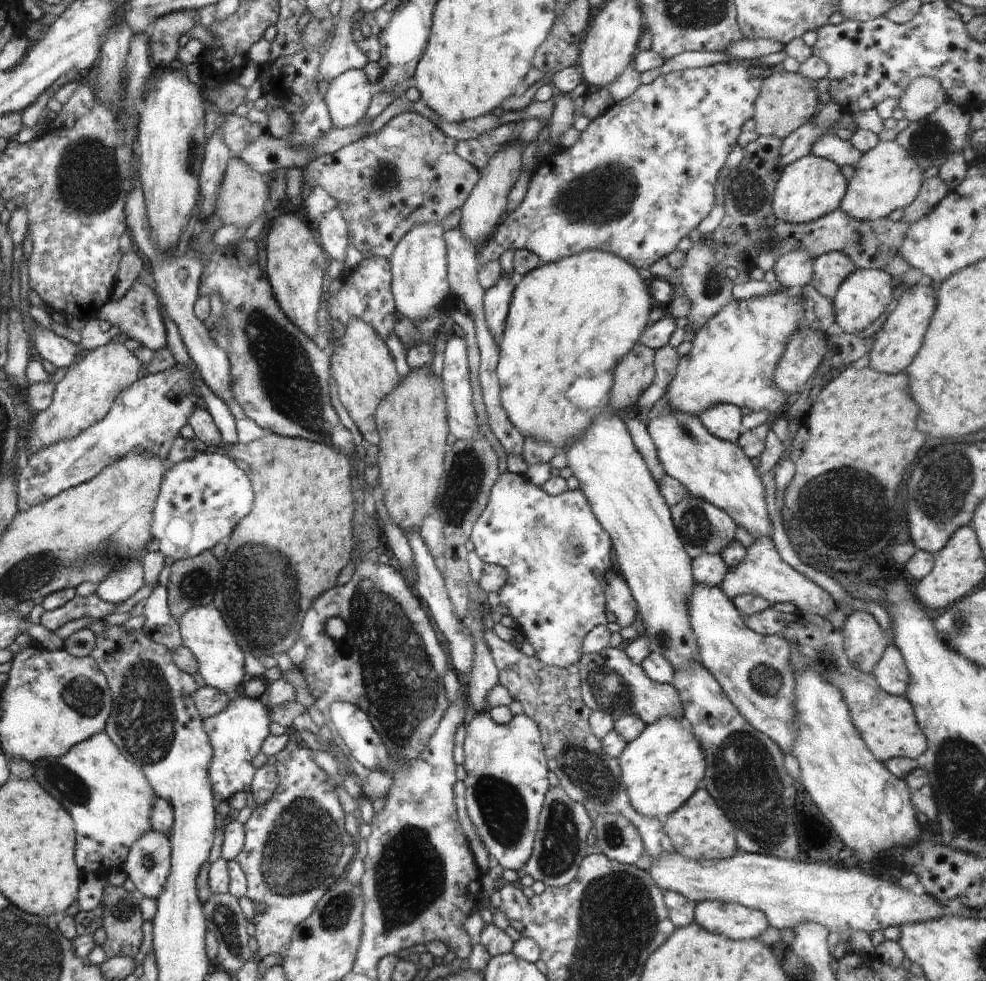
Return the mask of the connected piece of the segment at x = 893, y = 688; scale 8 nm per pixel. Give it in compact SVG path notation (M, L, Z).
M890 643L872 670L877 686L895 696L905 696L908 682L910 682L902 656Z

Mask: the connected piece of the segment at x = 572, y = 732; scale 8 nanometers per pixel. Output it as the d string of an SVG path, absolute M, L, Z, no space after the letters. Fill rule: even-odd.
M485 625L482 636L498 670L499 684L508 690L513 700L520 702L525 714L536 724L548 772L554 772L558 778L558 787L566 792L566 796L580 802L591 820L600 814L624 816L638 830L647 858L658 858L674 852L670 838L664 830L663 820L644 816L632 808L626 788L622 784L618 760L602 750L601 741L592 733L589 726L591 711L582 701L577 664L558 668L548 666L536 657L529 658L521 652L519 645L504 642L493 629L490 630Z

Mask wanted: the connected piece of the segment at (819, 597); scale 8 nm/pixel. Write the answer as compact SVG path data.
M760 536L756 538L754 544L746 548L744 560L736 568L730 568L726 572L720 587L730 600L742 594L762 596L771 606L786 602L786 604L794 604L798 613L814 614L824 619L836 608L836 602L828 592L782 560L770 536Z

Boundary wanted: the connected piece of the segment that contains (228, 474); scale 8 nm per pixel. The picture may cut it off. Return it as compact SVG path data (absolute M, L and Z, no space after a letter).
M199 453L170 467L162 478L158 499L152 512L150 534L159 542L158 552L176 561L201 555L222 538L230 536L234 526L250 515L252 486L248 476L226 456Z

